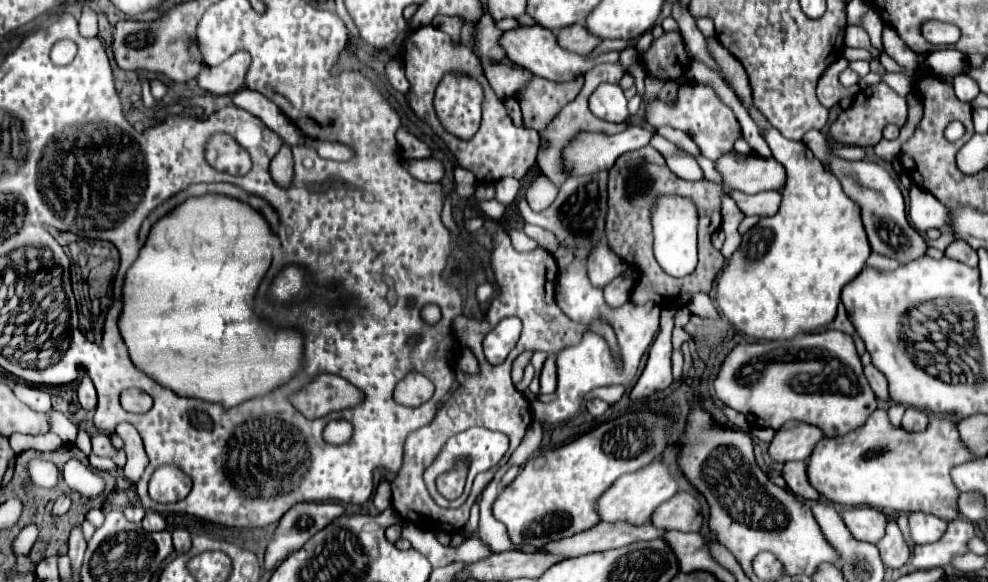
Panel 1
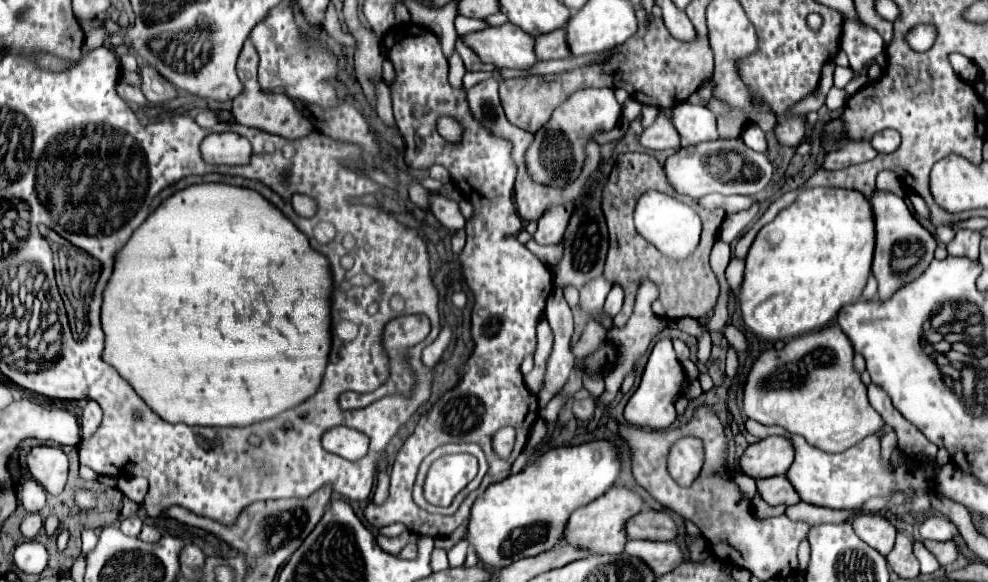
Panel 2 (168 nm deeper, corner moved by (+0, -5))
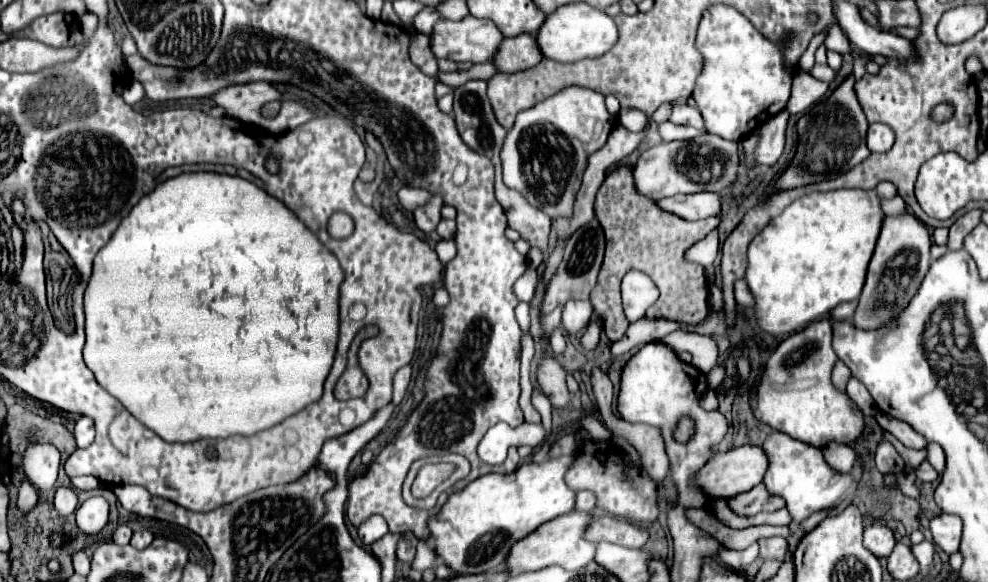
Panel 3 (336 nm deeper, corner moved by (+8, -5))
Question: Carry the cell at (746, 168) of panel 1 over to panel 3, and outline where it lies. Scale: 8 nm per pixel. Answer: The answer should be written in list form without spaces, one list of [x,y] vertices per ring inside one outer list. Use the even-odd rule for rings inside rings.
[[[703,134],[687,142],[663,142],[645,150],[633,166],[633,178],[641,196],[661,200],[675,194],[719,192],[721,188],[729,188],[737,178],[737,164],[737,142],[729,142],[713,134]]]

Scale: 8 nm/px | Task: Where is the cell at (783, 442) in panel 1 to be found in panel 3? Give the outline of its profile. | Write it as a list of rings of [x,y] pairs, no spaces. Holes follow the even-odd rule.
[[[739,446],[739,448],[731,448],[725,454],[721,454],[721,452],[713,454],[707,460],[707,464],[701,468],[701,472],[697,472],[697,476],[693,476],[693,486],[699,488],[705,496],[709,496],[713,500],[733,498],[733,496],[757,486],[763,480],[765,472],[767,472],[767,456],[765,456],[763,448]]]

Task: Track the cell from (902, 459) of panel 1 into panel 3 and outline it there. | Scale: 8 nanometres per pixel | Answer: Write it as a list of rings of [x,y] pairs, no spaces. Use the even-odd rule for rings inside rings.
[[[777,430],[767,436],[763,450],[769,458],[769,468],[763,476],[763,484],[765,484],[767,492],[773,492],[775,496],[785,498],[785,506],[787,506],[791,518],[793,518],[793,522],[789,526],[793,536],[787,538],[787,544],[789,544],[789,548],[795,548],[799,544],[799,540],[805,536],[801,522],[805,518],[809,518],[813,512],[831,508],[843,496],[843,492],[851,484],[855,484],[855,480],[861,478],[863,466],[857,462],[849,474],[839,474],[839,472],[835,472],[833,468],[827,466],[819,448],[813,448],[813,446],[799,442],[799,440],[787,436],[783,432],[777,432]]]

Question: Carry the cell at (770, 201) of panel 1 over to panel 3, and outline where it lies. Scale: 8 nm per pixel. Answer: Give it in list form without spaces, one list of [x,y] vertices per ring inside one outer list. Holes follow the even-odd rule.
[[[713,192],[699,194],[679,194],[673,198],[663,198],[655,202],[661,210],[673,212],[685,220],[701,220],[719,214],[719,196]]]

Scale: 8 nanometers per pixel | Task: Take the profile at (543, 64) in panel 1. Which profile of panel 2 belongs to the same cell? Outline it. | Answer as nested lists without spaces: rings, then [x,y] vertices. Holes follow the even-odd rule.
[[[511,22],[467,34],[465,42],[483,62],[497,68],[529,70],[539,62],[535,54],[535,38]]]

